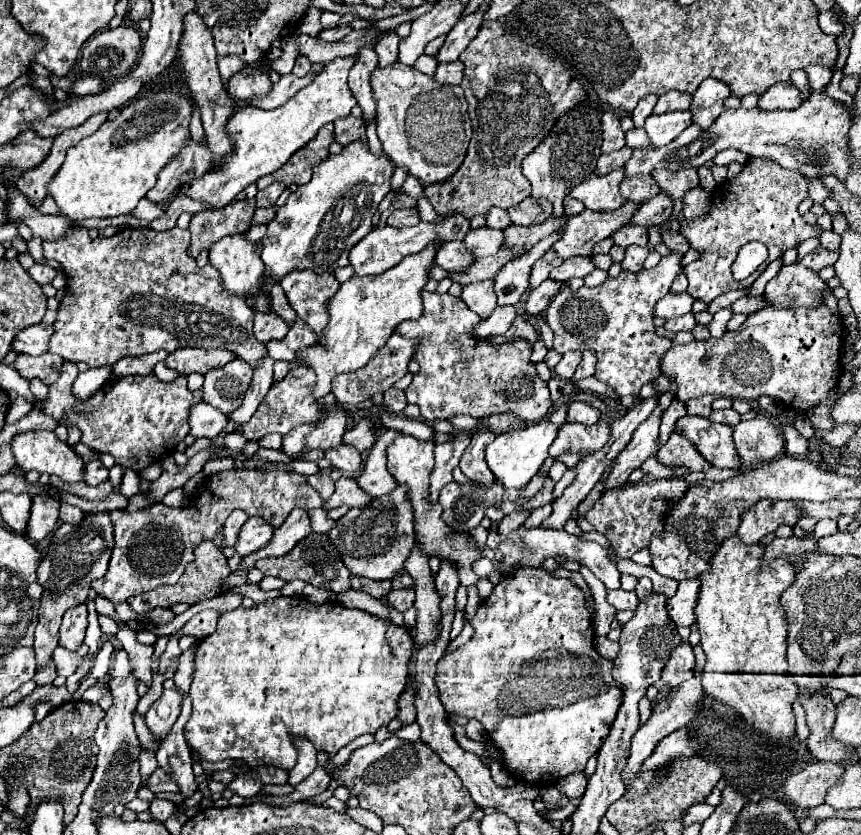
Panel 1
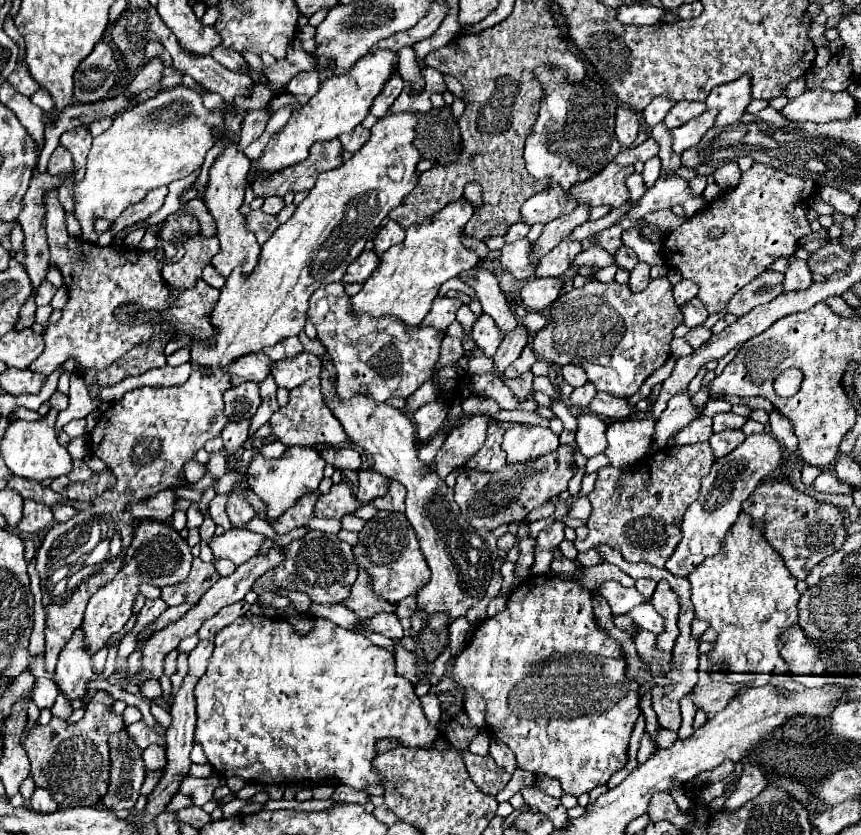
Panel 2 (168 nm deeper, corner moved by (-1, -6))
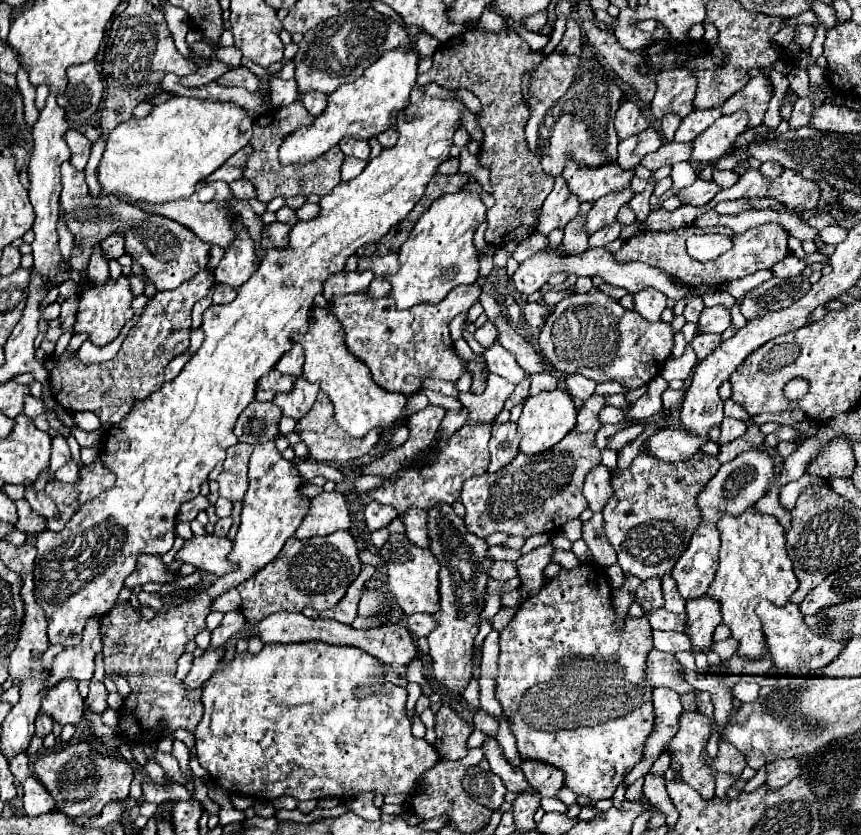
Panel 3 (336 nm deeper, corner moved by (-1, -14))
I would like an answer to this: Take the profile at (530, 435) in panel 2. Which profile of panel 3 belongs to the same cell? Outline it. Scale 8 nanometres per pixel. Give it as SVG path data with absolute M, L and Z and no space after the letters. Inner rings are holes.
M544 390L538 396L530 396L524 404L522 418L518 420L518 430L522 434L520 452L538 454L542 450L552 448L574 428L576 416L578 416L578 410L574 408L574 402L568 390Z

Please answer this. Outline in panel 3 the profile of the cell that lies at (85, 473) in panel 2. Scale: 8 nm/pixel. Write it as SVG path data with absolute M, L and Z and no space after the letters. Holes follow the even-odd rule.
M66 462L62 468L54 472L54 478L60 482L76 482L78 478L78 464L76 462Z

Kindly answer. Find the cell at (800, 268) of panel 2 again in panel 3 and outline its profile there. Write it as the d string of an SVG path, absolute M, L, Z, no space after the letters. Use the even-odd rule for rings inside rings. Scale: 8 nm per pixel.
M788 254L784 260L776 262L776 266L772 266L772 274L774 276L780 276L780 278L790 278L790 276L800 274L804 268L806 268L806 262L804 260Z

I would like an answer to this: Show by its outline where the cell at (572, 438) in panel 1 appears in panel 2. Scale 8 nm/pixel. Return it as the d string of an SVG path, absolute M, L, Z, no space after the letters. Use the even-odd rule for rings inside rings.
M650 418L644 420L616 420L608 424L606 430L606 450L612 466L632 464L646 456L648 442L652 440L652 426L654 422Z

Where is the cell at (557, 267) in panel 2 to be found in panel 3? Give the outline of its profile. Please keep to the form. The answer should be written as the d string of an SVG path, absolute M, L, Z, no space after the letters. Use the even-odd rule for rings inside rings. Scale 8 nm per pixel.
M582 202L578 216L572 222L568 222L568 226L564 228L562 244L568 250L568 254L582 254L584 250L588 250L590 234L584 228L584 218L590 210L592 210L592 202Z

